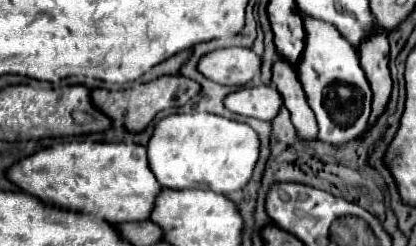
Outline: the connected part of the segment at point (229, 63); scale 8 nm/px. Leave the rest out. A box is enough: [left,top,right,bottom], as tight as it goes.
[198,48,260,86]

